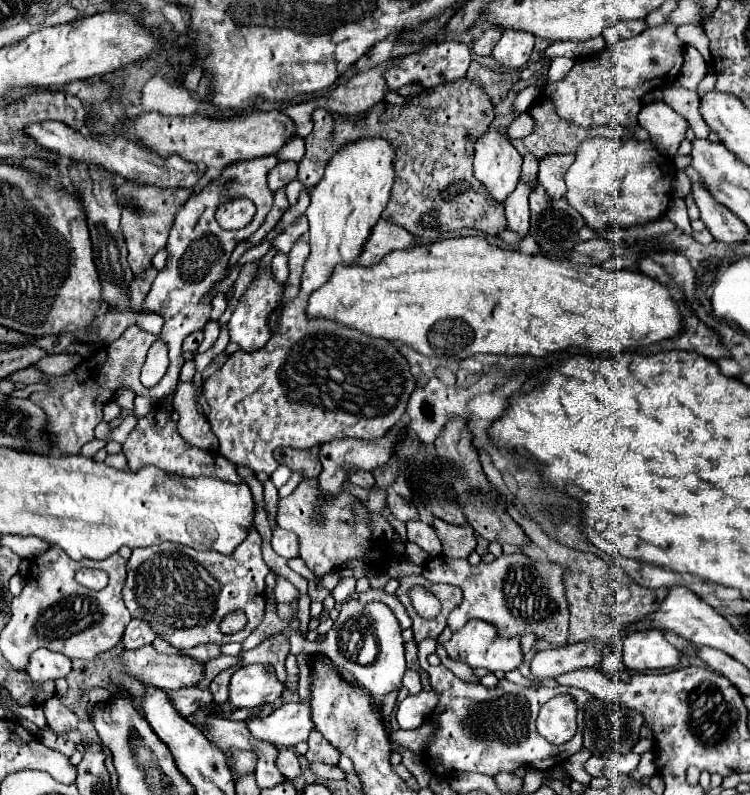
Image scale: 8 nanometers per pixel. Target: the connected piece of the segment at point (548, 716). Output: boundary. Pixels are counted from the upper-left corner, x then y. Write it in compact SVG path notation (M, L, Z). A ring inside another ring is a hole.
M555 696L547 702L537 718L537 730L551 744L565 744L577 730L575 702L569 696Z

